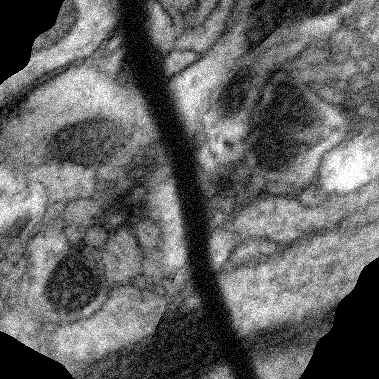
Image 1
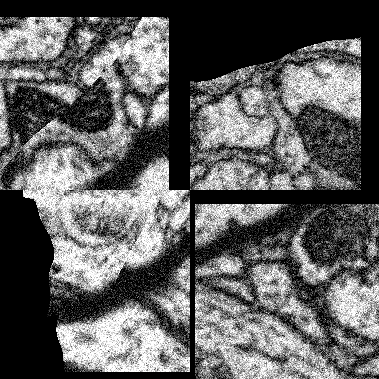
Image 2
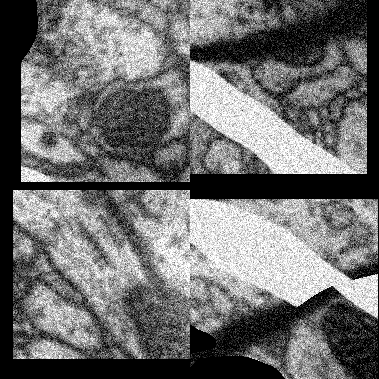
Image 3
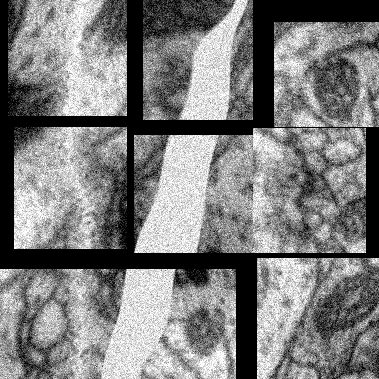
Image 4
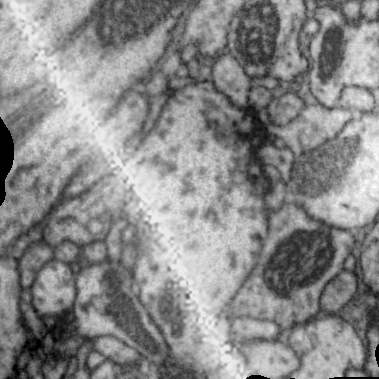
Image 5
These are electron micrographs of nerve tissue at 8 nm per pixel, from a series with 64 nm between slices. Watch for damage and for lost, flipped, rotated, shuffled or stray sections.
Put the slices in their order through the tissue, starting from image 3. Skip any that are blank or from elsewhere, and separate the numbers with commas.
3, 2, 1, 5, 4

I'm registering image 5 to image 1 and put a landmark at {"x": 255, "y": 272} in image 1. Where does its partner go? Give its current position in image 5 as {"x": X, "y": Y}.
{"x": 77, "y": 162}

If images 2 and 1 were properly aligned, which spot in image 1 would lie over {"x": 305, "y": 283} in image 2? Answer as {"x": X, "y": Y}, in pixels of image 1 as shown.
{"x": 299, "y": 191}

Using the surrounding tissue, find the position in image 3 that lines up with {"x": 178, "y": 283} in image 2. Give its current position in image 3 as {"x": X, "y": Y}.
{"x": 128, "y": 298}

